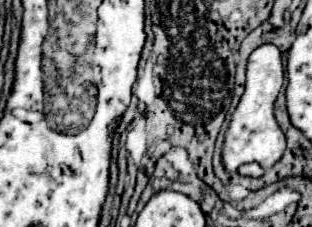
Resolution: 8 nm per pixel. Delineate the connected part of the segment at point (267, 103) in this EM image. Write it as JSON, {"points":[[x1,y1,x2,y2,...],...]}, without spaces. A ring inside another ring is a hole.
{"points":[[264,44,256,48,250,58,248,58,248,70,246,70,246,92,240,98,240,104,236,106,230,128,226,132,226,142,224,142,224,152,222,160,226,170,234,172,238,170,244,176,262,176,266,168,274,166,286,148,286,138,284,132,280,130,276,118,274,118,274,100,284,84,284,68,282,68,282,58,280,50,272,44],[248,162,258,162,260,166,242,166]]}

